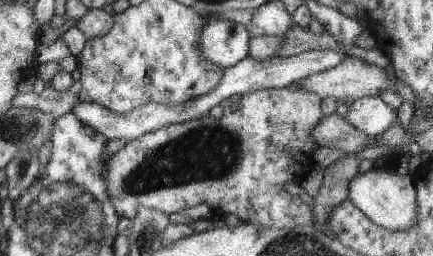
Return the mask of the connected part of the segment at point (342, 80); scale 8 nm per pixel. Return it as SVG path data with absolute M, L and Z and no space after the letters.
M344 58L340 64L336 64L334 68L329 70L313 73L305 78L300 78L292 82L296 86L300 87L300 90L310 92L310 94L316 94L321 100L324 98L332 98L336 102L341 99L347 99L348 101L353 101L360 99L364 96L374 96L377 97L382 90L393 90L403 102L408 102L412 105L412 100L414 100L414 94L408 86L404 86L404 82L400 82L398 78L390 78L386 74L386 70L378 68L374 65L366 64L358 58Z

